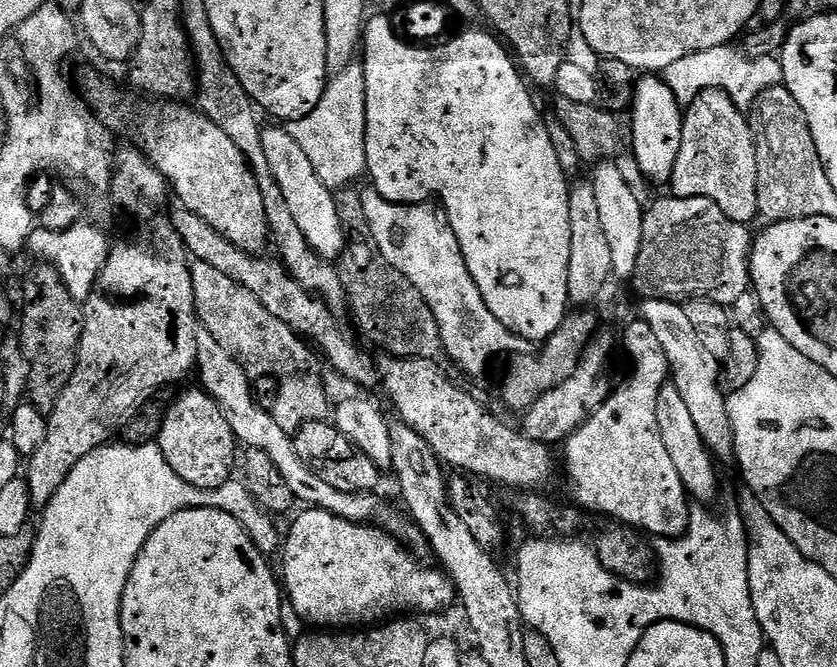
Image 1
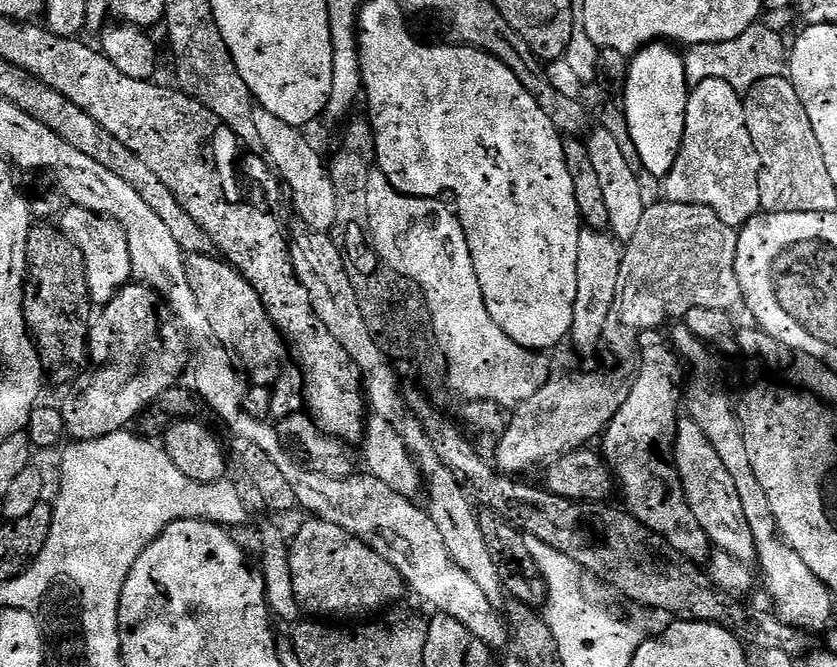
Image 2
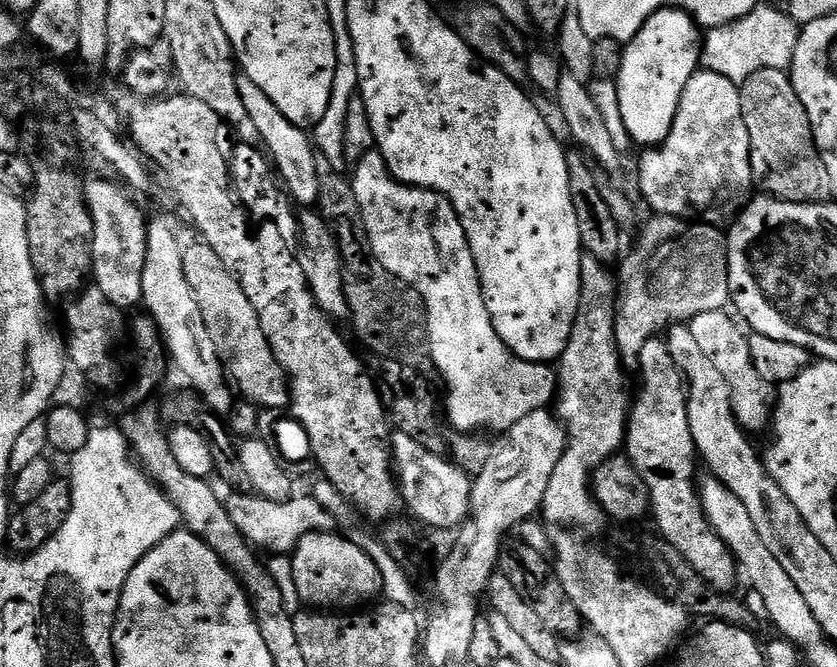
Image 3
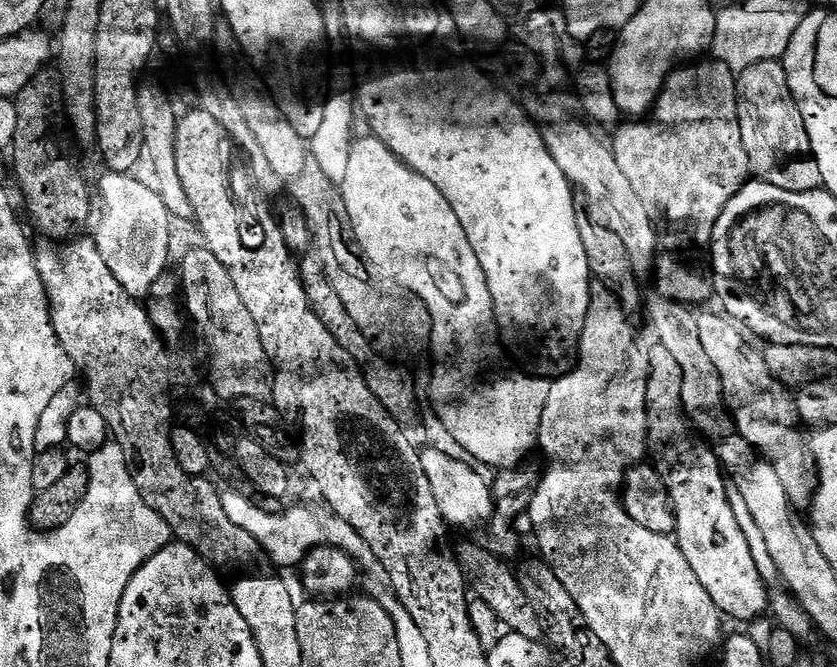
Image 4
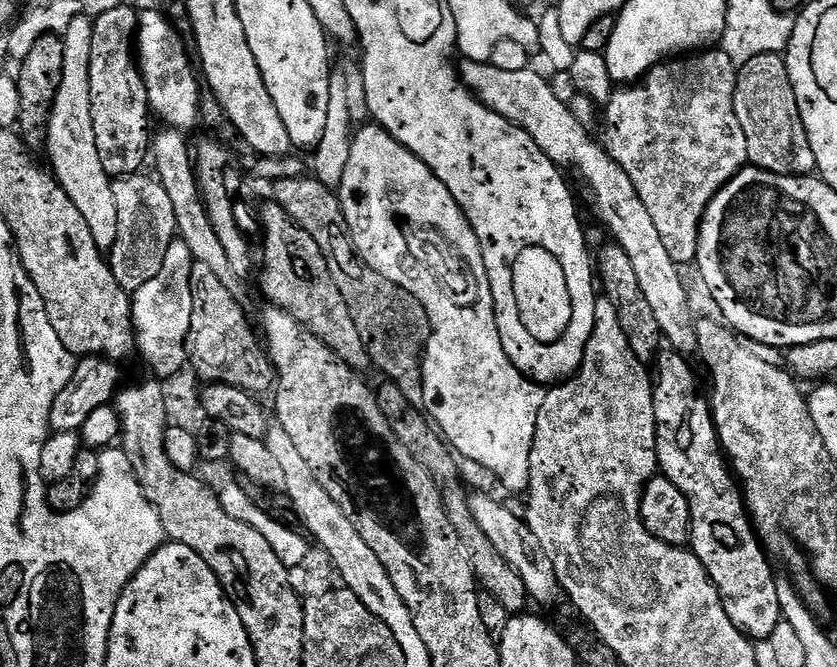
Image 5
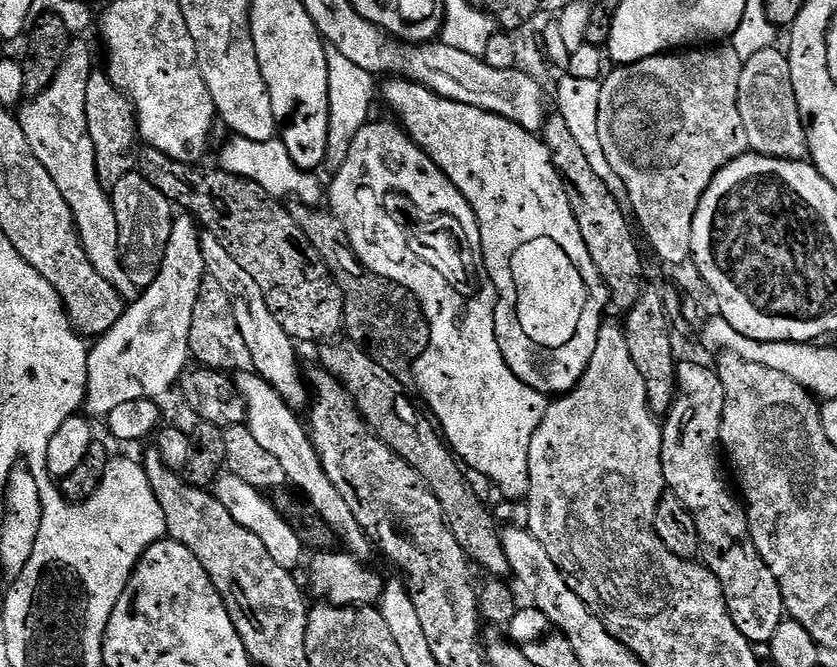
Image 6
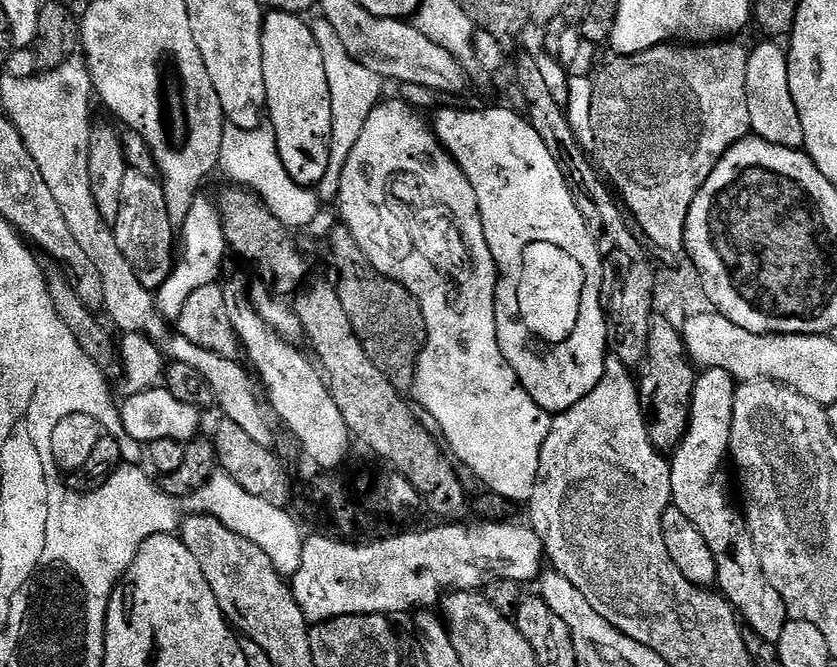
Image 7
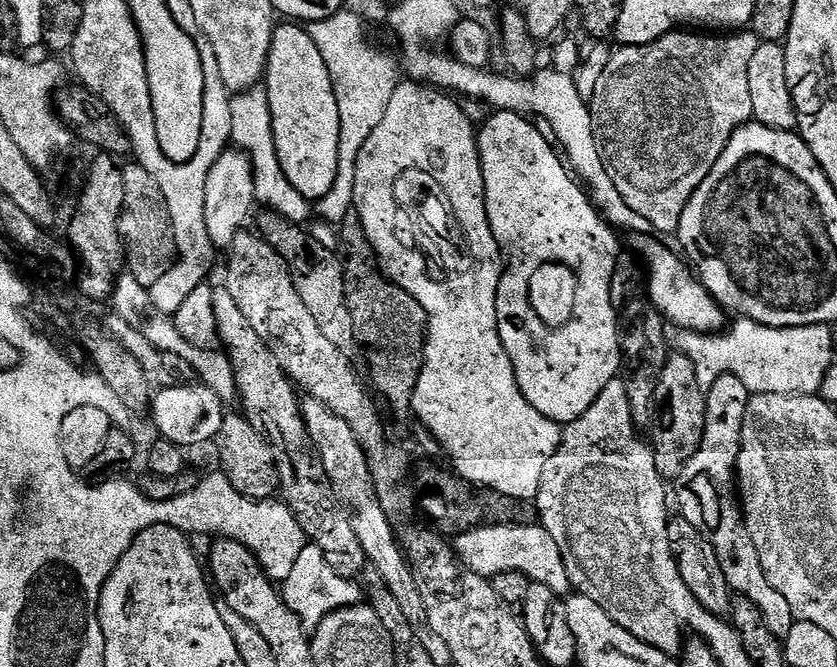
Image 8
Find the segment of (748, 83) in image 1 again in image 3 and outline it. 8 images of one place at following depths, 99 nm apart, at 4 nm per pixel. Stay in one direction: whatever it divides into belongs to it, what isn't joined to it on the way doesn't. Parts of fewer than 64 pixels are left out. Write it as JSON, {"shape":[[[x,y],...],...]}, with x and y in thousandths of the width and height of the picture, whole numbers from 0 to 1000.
{"shape":[[[904,9],[896,21],[865,39],[845,43],[836,73],[840,106],[863,111],[863,117],[886,123],[906,105],[945,103],[949,75],[953,69],[956,42],[940,16]]]}

